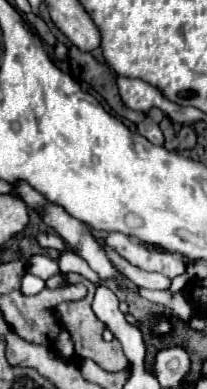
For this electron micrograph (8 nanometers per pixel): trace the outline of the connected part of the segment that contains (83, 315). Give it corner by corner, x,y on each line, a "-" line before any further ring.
71,274
71,280
85,284
87,286
87,296
83,300
77,300
77,302
61,302
59,306
53,308
53,312
61,320
65,330
71,334
71,340
73,340
77,356
79,358
91,358
93,362
97,362
107,372
121,372
121,370
129,368
129,362
127,362
127,358
123,354
123,348
121,348
121,342
115,340
115,338
111,342
107,342
101,336
105,324
91,310
91,302
93,302
93,296
95,296
95,284
91,280
87,280
87,278
83,278
81,274

